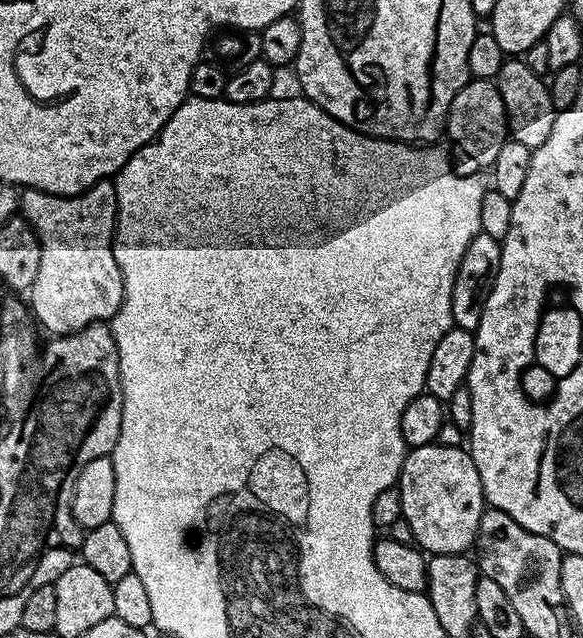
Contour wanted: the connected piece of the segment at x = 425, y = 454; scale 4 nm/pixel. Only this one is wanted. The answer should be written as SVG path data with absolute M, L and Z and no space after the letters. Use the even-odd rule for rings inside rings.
M426 444L410 449L403 460L403 469L397 481L403 507L402 519L413 526L413 538L424 553L431 556L441 554L463 554L474 545L479 534L481 514L485 507L481 478L477 474L477 466L473 462L470 451L466 447Z

